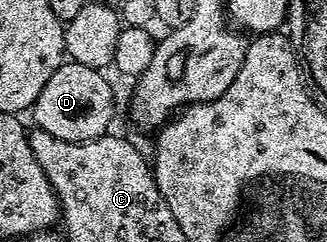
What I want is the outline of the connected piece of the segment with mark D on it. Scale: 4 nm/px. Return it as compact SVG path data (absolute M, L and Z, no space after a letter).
M65 60L58 71L50 75L46 87L42 87L38 99L32 104L30 116L36 120L35 128L50 131L50 135L67 141L89 141L105 136L109 132L112 112L116 109L116 97L112 94L111 83L104 76L99 69Z

